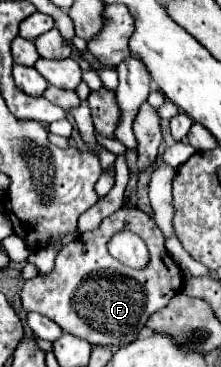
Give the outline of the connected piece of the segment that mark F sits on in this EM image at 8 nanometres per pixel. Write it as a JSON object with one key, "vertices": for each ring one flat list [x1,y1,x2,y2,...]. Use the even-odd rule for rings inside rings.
{"vertices":[[124,207,106,217,98,229,82,233,76,241,62,247,54,269,46,277,26,281,22,289,22,307,52,319,62,331,86,339,90,345,122,347,138,337,150,315,166,307,180,287,180,267,168,255,162,231,156,227,154,219,148,219,148,215,136,207],[122,227,134,227,148,245,150,261,144,269,126,267,108,255,106,241]]}

